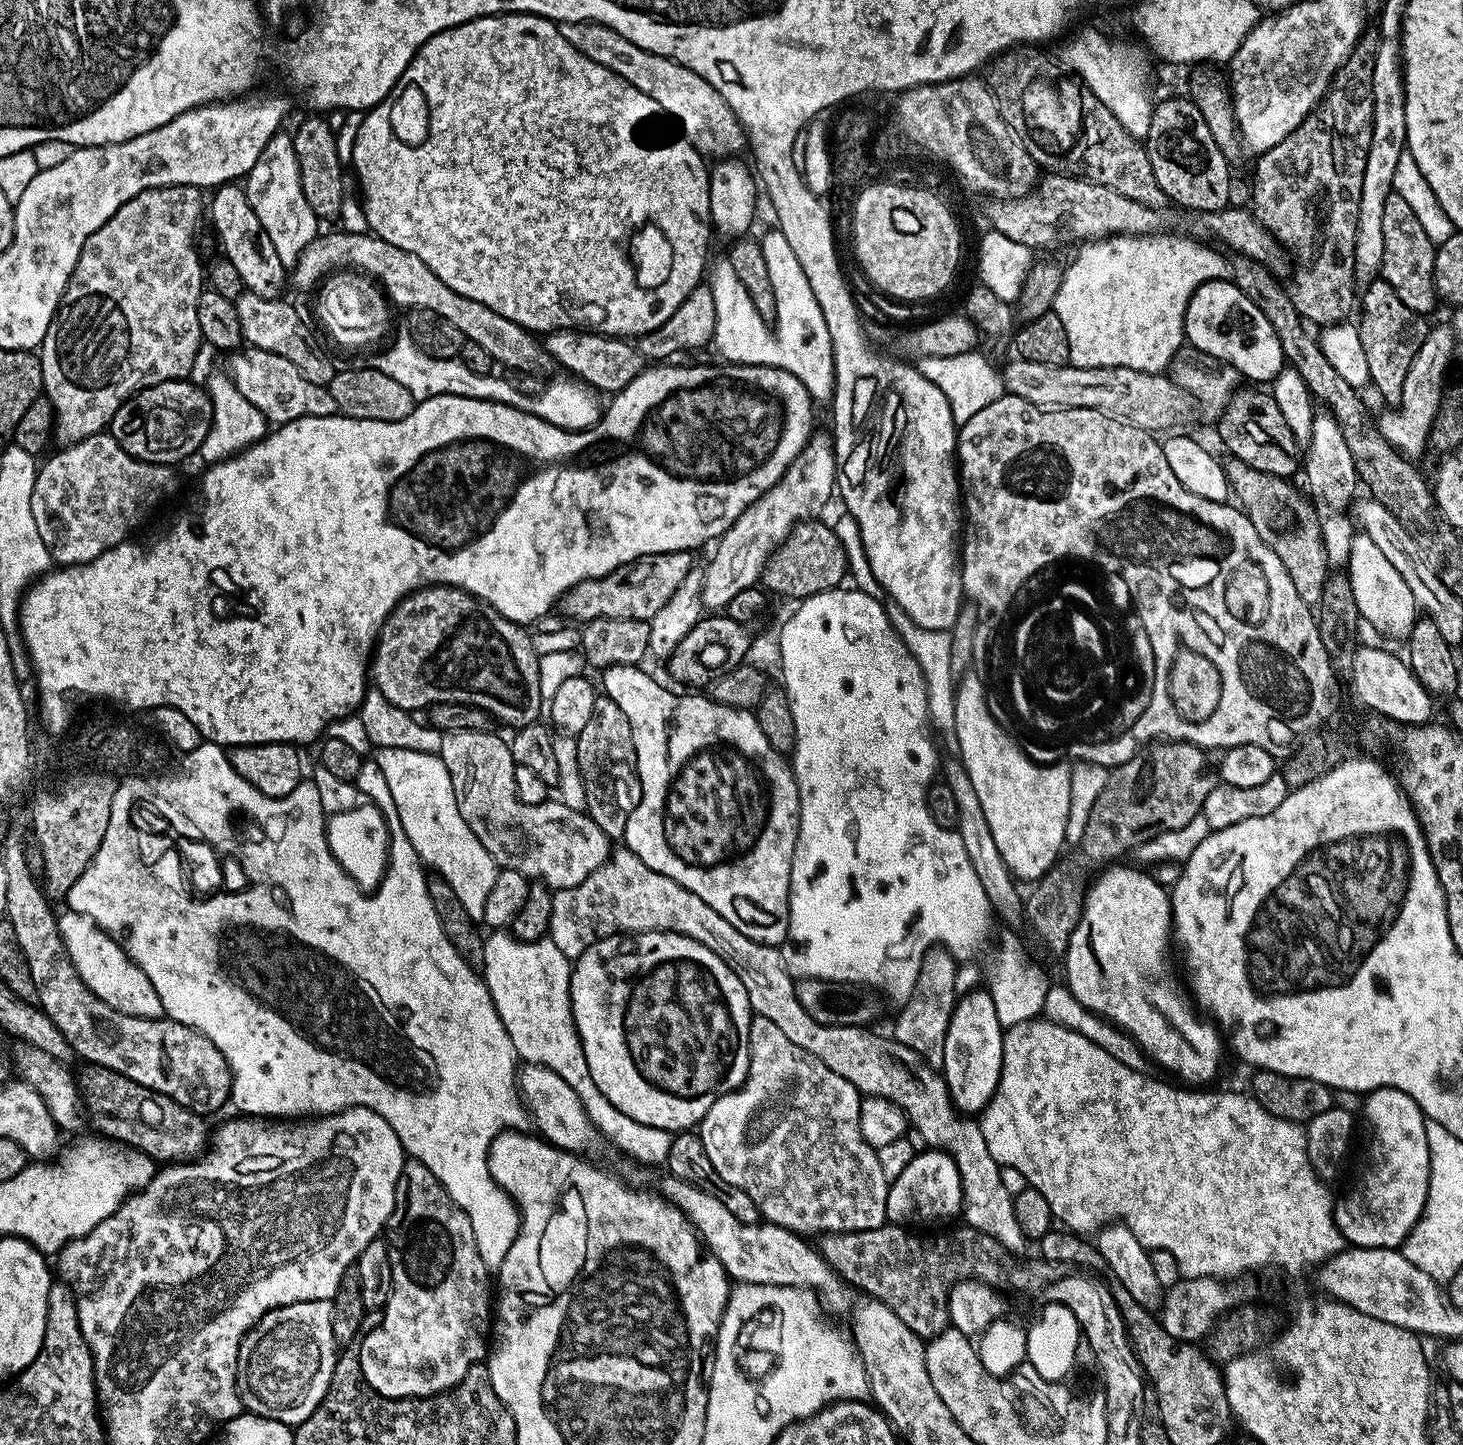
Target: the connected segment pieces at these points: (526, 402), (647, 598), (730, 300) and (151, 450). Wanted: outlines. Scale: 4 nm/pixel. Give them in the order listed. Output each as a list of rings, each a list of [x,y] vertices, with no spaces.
[[[429,356],[427,361],[428,384],[424,384],[424,392],[434,392],[437,396],[465,396],[479,400],[493,400],[499,404],[512,404],[516,408],[521,408],[523,412],[532,412],[538,418],[571,432],[582,432],[586,428],[593,428],[602,415],[601,405],[596,405],[597,397],[576,378],[553,379],[548,382],[553,384],[545,383],[535,396],[524,396],[521,392],[516,392],[503,375],[479,376],[474,374],[474,370],[466,370],[466,366],[461,364],[459,359],[439,360]]]
[[[691,551],[686,552],[659,552],[658,554],[654,554],[653,556],[643,556],[642,558],[638,558],[637,560],[632,561],[630,564],[623,564],[621,568],[616,568],[610,574],[606,574],[605,576],[599,576],[598,578],[590,578],[588,580],[583,580],[582,582],[578,582],[575,584],[570,591],[565,592],[563,596],[560,597],[558,601],[558,612],[561,617],[567,618],[569,616],[569,621],[578,622],[574,620],[581,620],[581,622],[587,622],[590,620],[601,620],[602,618],[626,618],[627,620],[647,620],[650,621],[654,618],[654,614],[662,608],[662,606],[666,606],[669,599],[671,599],[672,595],[679,591],[679,584],[683,582],[684,579],[688,576],[688,571],[692,568],[692,556],[693,553]]]
[[[771,230],[762,236],[762,247],[766,266],[770,270],[770,282],[774,286],[774,298],[776,299],[776,336],[771,332],[769,321],[763,320],[738,274],[734,274],[734,266],[730,266],[727,258],[713,263],[710,268],[710,291],[714,294],[714,310],[716,311],[716,329],[712,335],[714,348],[721,352],[725,361],[733,364],[765,364],[771,368],[781,368],[792,372],[806,386],[806,390],[812,395],[817,405],[831,405],[832,391],[836,388],[836,363],[832,357],[832,339],[830,330],[826,328],[826,318],[822,316],[822,310],[818,306],[818,298],[814,298],[814,290],[810,290],[810,282],[806,282],[806,274],[802,274],[802,266],[798,262],[790,242],[786,242],[786,234],[779,230]]]
[[[191,379],[167,380],[131,396],[114,414],[110,435],[130,454],[151,464],[176,466],[187,456],[195,457],[212,425],[212,403],[207,391]]]

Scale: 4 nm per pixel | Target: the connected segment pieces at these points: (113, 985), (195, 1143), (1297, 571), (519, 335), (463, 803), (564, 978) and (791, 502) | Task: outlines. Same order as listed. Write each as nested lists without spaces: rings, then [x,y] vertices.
[[[71,910],[61,911],[58,916],[60,933],[69,958],[74,962],[82,982],[102,1002],[116,1008],[126,1016],[159,1017],[164,1011],[162,1002],[146,974],[137,964],[129,960],[119,942],[103,932],[88,916],[83,916]]]
[[[88,1064],[78,1072],[78,1087],[87,1123],[93,1124],[101,1137],[142,1152],[153,1162],[164,1166],[186,1164],[200,1159],[209,1147],[210,1127],[201,1113],[174,1102],[174,1098],[166,1098],[166,1094],[138,1086],[138,1082],[114,1070]]]
[[[1229,455],[1227,459],[1223,461],[1224,477],[1228,479],[1234,500],[1236,496],[1235,503],[1248,515],[1254,530],[1258,530],[1258,538],[1262,538],[1262,542],[1278,554],[1282,566],[1286,566],[1286,574],[1290,574],[1290,582],[1294,582],[1296,596],[1309,606],[1319,605],[1324,582],[1330,572],[1320,533],[1319,511],[1311,501],[1304,501],[1288,485],[1291,483],[1285,477],[1252,470],[1234,455]]]
[[[325,231],[317,236],[314,242],[310,242],[310,246],[306,246],[300,261],[294,265],[293,272],[296,273],[293,276],[291,273],[291,283],[293,280],[298,287],[311,289],[321,278],[337,270],[344,270],[340,268],[349,264],[352,268],[361,268],[362,271],[369,272],[373,276],[369,277],[379,285],[393,305],[401,304],[404,310],[417,308],[434,310],[434,314],[442,314],[442,318],[446,318],[452,325],[458,326],[458,330],[462,330],[465,340],[478,342],[478,346],[483,346],[486,354],[490,354],[490,358],[499,367],[501,364],[502,369],[528,371],[541,378],[551,377],[551,372],[557,371],[556,360],[533,333],[518,326],[518,322],[510,322],[510,318],[502,318],[502,314],[490,310],[490,306],[482,306],[482,302],[474,302],[474,298],[466,298],[458,294],[458,290],[450,290],[450,286],[446,286],[446,282],[442,282],[442,278],[438,278],[438,274],[434,274],[434,270],[430,270],[430,266],[426,266],[422,258],[418,258],[418,254],[398,250],[398,246],[390,246],[390,242],[371,231],[362,234],[335,231]]]
[[[446,732],[439,738],[438,755],[450,774],[460,819],[467,822],[489,854],[500,856],[504,866],[512,864],[510,872],[516,868],[524,868],[524,876],[528,872],[540,872],[540,881],[543,876],[552,880],[552,890],[567,890],[578,887],[591,872],[598,871],[603,864],[608,863],[608,836],[596,825],[597,821],[591,815],[587,820],[576,820],[576,812],[568,816],[568,852],[564,852],[564,840],[556,840],[556,812],[552,812],[552,802],[528,805],[519,799],[516,792],[517,765],[507,739],[499,740],[492,732]]]
[[[504,930],[493,931],[491,935],[484,941],[482,979],[500,1011],[506,1034],[510,1034],[514,1042],[517,1057],[529,1064],[541,1064],[554,1070],[554,1074],[578,1094],[586,1114],[606,1140],[612,1140],[616,1147],[642,1164],[667,1165],[673,1133],[626,1118],[626,1114],[622,1114],[622,1110],[614,1107],[606,1094],[594,1086],[594,1078],[590,1078],[586,1054],[572,1017],[572,964],[562,950],[558,950],[550,938],[522,941]]]
[[[826,430],[825,432],[815,431],[808,439],[806,446],[799,452],[798,458],[786,470],[786,474],[782,474],[780,481],[762,498],[755,500],[720,537],[715,545],[716,553],[713,554],[712,561],[704,572],[704,581],[700,584],[699,603],[705,609],[712,608],[708,610],[724,610],[727,609],[730,598],[736,597],[741,590],[757,587],[768,557],[780,547],[795,524],[804,520],[817,519],[824,514],[822,513],[824,508],[831,496],[835,495],[836,485],[835,437]]]

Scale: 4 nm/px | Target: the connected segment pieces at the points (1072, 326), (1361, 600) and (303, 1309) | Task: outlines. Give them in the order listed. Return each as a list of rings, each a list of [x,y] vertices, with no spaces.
[[[1108,236],[1083,243],[1070,266],[1063,271],[1053,311],[1058,314],[1070,341],[1069,363],[1076,368],[1122,368],[1143,373],[1163,373],[1172,356],[1184,344],[1186,306],[1198,286],[1207,281],[1227,279],[1231,265],[1213,247],[1180,236]]]
[[[1356,534],[1352,539],[1352,551],[1348,556],[1346,571],[1350,586],[1354,590],[1354,602],[1361,621],[1373,624],[1384,636],[1392,640],[1407,641],[1418,619],[1418,605],[1410,586],[1406,586],[1402,574],[1390,566],[1389,560],[1382,555],[1382,550],[1370,542],[1363,534]]]
[[[332,1301],[294,1302],[290,1306],[275,1308],[266,1313],[246,1337],[246,1355],[242,1360],[242,1376],[248,1379],[248,1388],[254,1399],[260,1403],[259,1411],[265,1416],[289,1426],[298,1426],[314,1414],[314,1410],[324,1400],[325,1394],[336,1373],[338,1345],[332,1325]]]

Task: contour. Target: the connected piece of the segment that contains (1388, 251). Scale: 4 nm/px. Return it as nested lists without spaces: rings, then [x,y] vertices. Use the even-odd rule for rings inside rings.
[[[1392,191],[1386,198],[1383,215],[1383,251],[1379,275],[1410,306],[1410,310],[1428,314],[1438,304],[1436,287],[1434,286],[1434,258],[1437,245],[1422,230],[1422,222],[1410,210],[1410,205],[1397,192]]]

